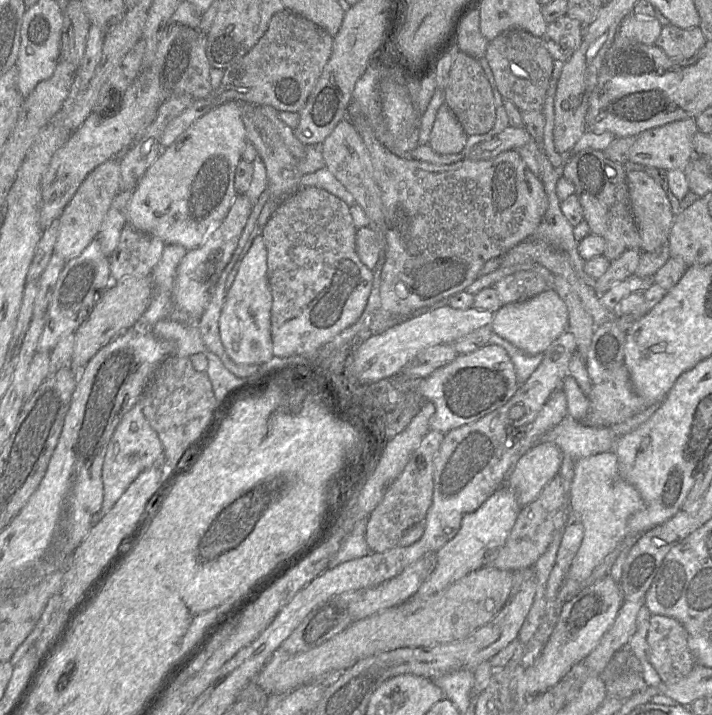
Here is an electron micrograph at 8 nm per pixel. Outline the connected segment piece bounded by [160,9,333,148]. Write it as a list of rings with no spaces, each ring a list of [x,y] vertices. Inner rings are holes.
[[[289,10],[276,13],[253,48],[224,70],[220,86],[211,95],[195,99],[166,127],[161,147],[171,145],[193,122],[227,102],[269,105],[277,111],[299,112],[330,58],[333,37],[324,29]]]

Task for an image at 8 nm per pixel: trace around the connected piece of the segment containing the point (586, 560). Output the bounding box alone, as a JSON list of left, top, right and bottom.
[566,451,643,582]

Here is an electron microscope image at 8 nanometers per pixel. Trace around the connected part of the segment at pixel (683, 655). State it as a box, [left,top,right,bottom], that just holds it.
[647,615,695,684]

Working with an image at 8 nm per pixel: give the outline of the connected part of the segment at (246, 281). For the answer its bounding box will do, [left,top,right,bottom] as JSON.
[219,234,273,364]

